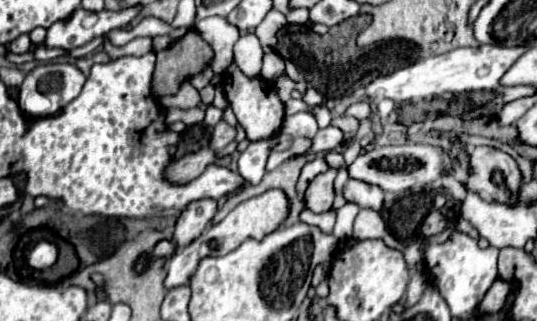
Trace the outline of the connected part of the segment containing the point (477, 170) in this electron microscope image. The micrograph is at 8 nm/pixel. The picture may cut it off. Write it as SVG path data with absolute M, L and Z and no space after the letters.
M476 146L470 154L466 188L486 202L512 204L520 186L520 170L512 156L492 146Z

